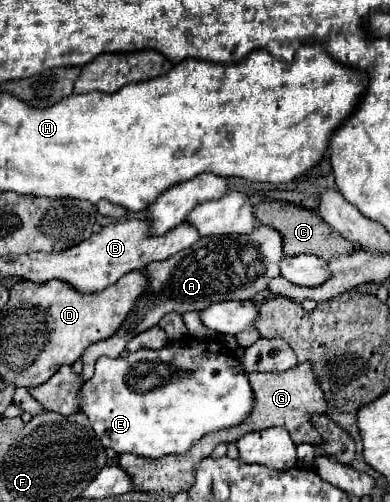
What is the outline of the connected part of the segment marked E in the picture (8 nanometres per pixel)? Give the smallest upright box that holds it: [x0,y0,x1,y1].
[81,338,255,458]

